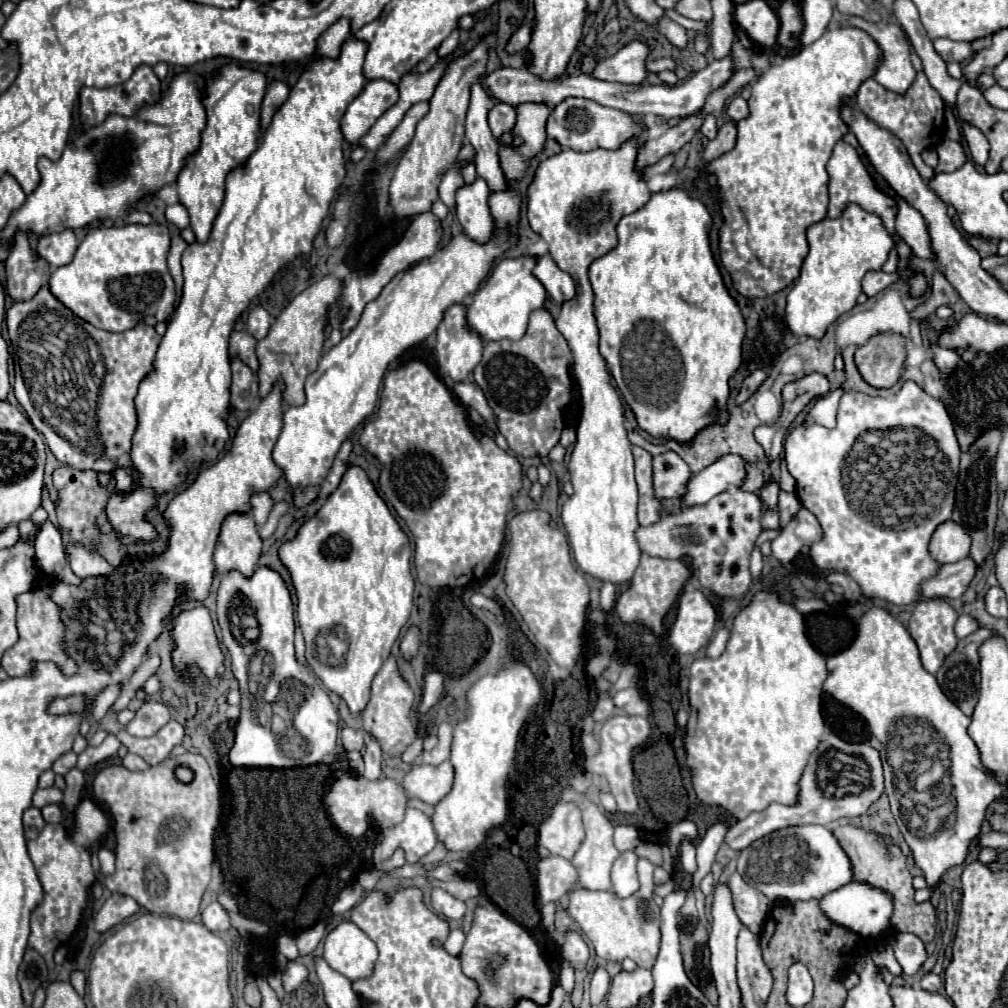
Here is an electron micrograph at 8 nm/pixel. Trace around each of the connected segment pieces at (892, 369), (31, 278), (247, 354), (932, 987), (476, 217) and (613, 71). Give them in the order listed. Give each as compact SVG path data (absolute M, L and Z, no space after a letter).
M876 334L854 354L856 368L864 382L874 388L892 388L902 374L906 358L906 338Z
M16 232L14 250L6 260L6 292L12 300L32 298L50 278L50 266L42 258L34 260L24 232Z
M232 332L230 334L230 358L240 358L246 362L254 372L258 370L258 360L254 352L256 340L248 332Z
M926 972L922 976L922 980L920 980L920 986L924 990L928 990L928 992L938 992L942 988L942 978L938 974L934 974L934 972Z
M480 176L472 184L460 186L456 192L456 216L464 232L476 242L486 242L494 232L494 220L486 204L488 194L488 184L484 184Z
M632 40L612 58L602 60L592 76L606 82L620 82L632 86L642 84L646 80L646 60L652 52L654 52L652 44L644 40Z

